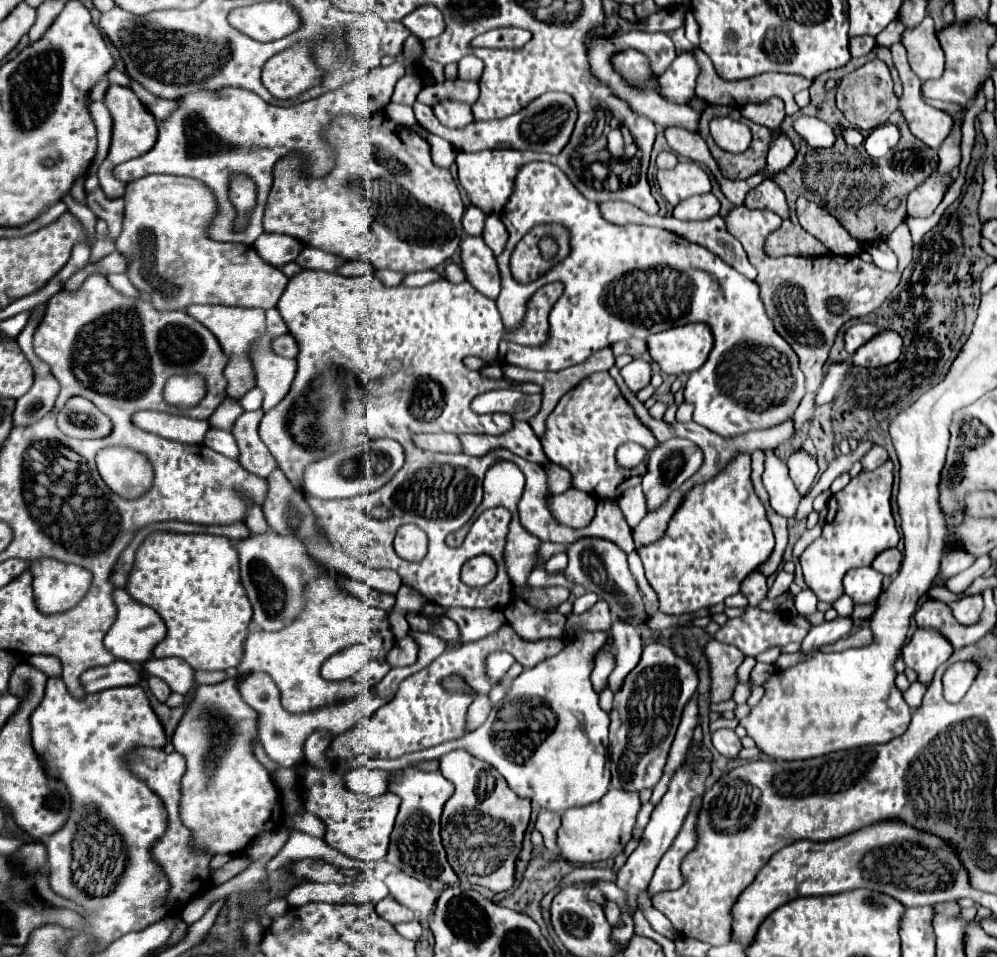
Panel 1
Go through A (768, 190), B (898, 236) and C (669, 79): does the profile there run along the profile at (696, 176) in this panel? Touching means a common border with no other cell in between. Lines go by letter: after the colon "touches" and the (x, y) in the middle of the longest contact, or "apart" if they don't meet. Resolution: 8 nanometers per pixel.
A: apart
B: touches (697, 164)
C: apart

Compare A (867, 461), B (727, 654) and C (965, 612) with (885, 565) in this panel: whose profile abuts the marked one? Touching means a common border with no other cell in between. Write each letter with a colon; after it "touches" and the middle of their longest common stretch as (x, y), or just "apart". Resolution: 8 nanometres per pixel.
A: apart
B: apart
C: apart

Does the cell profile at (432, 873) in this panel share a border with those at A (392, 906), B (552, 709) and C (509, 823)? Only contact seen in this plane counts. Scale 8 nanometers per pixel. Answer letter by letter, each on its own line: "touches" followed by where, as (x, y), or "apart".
A: apart
B: touches (402, 768)
C: touches (441, 815)

